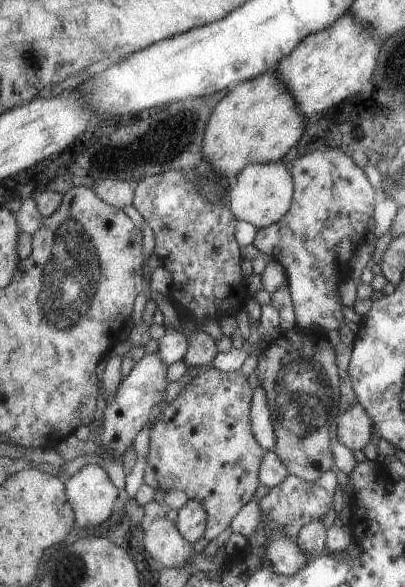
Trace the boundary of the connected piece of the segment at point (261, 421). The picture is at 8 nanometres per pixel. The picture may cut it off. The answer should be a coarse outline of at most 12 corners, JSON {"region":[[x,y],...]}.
{"region":[[266,388],[252,395],[252,429],[267,451],[277,446],[277,431]]}

